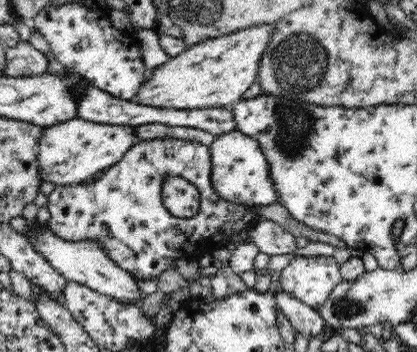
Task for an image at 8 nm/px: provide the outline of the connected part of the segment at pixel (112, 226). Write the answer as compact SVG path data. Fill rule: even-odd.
M155 138L155 140L139 140L131 146L125 156L110 166L103 175L91 183L79 183L76 185L56 185L47 196L47 206L51 214L46 223L48 229L62 238L71 242L79 240L96 240L107 256L123 270L130 272L139 280L151 280L167 268L174 268L175 260L191 258L201 263L207 262L213 245L211 238L221 232L224 236L224 245L227 240L239 236L239 232L245 232L251 224L256 222L251 205L237 204L225 201L211 183L211 151L207 145L193 142L192 140L179 140L178 138ZM179 176L187 179L199 189L200 209L191 218L177 218L173 216L163 204L162 184L165 177Z

